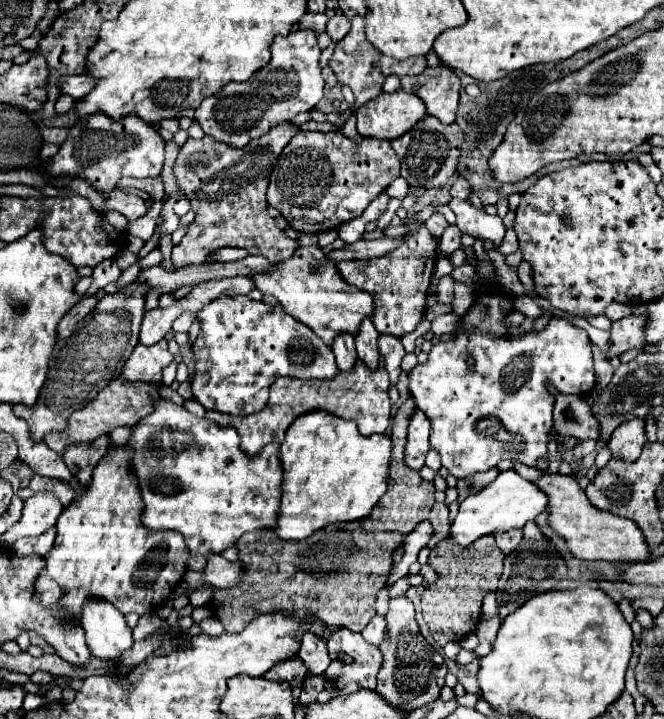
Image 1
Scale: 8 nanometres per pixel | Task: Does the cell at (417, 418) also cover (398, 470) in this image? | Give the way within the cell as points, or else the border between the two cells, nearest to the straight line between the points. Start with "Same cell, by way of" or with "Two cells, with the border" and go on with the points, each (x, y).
Two cells, with the border (416, 408), (414, 409), (412, 416), (409, 418), (409, 425), (407, 428), (405, 464), (409, 468), (419, 471)

